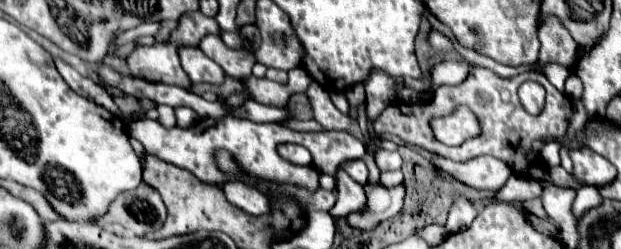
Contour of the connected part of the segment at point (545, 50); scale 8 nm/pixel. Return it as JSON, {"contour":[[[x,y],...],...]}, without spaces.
{"contour":[[[548,19],[546,23],[542,23],[542,27],[538,29],[538,37],[540,37],[540,57],[544,63],[554,61],[566,67],[574,67],[578,61],[578,45],[576,41],[570,37],[568,31],[564,31],[562,23],[558,23],[556,19]]]}

